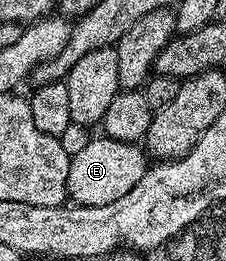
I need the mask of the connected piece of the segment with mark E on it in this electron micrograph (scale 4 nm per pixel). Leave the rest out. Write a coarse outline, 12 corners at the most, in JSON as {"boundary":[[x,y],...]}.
{"boundary":[[94,136],[69,158],[67,197],[127,195],[147,168],[140,144]]}

